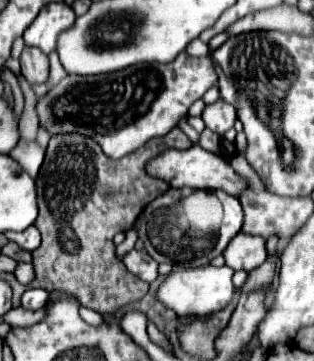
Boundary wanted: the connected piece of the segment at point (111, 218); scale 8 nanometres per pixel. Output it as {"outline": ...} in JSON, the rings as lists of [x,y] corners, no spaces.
{"outline":[[[174,128],[174,130],[170,130],[170,134],[166,134],[162,138],[152,138],[150,142],[146,142],[138,150],[130,152],[128,156],[114,160],[114,158],[108,158],[106,154],[102,154],[102,148],[98,142],[94,142],[92,138],[86,138],[82,134],[52,136],[48,150],[46,150],[44,164],[36,178],[40,214],[34,222],[34,226],[42,234],[42,244],[32,252],[36,278],[30,282],[30,288],[44,288],[48,292],[50,290],[70,290],[82,306],[92,308],[104,316],[112,316],[126,304],[138,302],[148,292],[148,282],[134,278],[134,274],[130,274],[126,270],[122,260],[116,256],[116,246],[114,246],[112,238],[118,232],[130,230],[134,226],[136,218],[140,216],[140,212],[156,196],[162,196],[170,188],[164,180],[150,176],[146,172],[146,164],[168,148],[186,150],[190,146],[192,146],[190,138],[180,128]]]}

